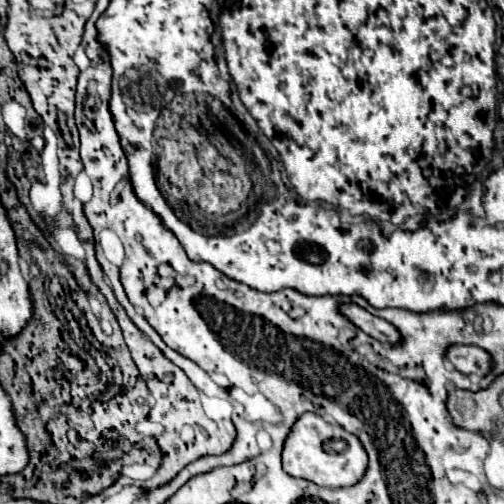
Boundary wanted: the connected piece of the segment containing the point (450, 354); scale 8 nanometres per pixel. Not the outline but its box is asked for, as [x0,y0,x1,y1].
[445,344,491,376]

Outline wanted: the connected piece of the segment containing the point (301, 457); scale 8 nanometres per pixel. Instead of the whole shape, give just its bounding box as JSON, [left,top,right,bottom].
[283,412,367,488]

